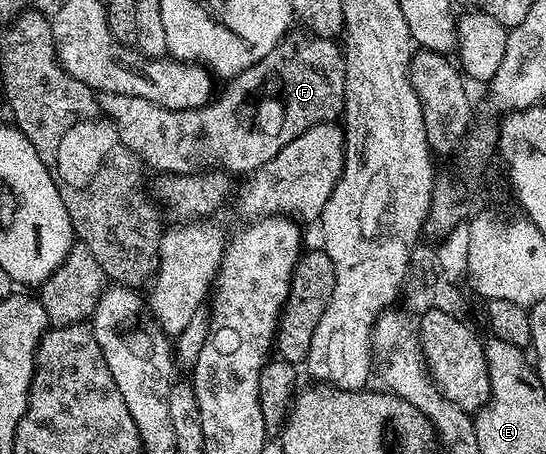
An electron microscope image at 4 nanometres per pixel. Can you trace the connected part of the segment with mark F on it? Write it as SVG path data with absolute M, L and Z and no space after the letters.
M288 33L257 64L245 68L226 83L217 97L203 106L188 110L170 110L128 94L99 94L103 114L117 128L121 140L146 167L163 174L197 174L218 168L232 176L250 175L261 164L273 160L289 140L301 136L308 126L335 122L342 115L345 100L345 60L342 45L333 38L317 38L310 33Z

